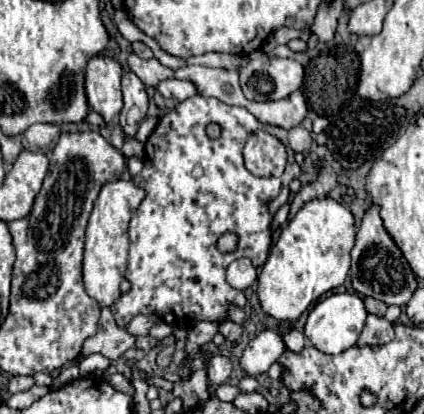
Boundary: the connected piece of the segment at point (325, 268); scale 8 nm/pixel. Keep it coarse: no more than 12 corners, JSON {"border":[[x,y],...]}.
{"border":[[305,203],[258,275],[261,309],[295,323],[349,273],[353,215]]}

